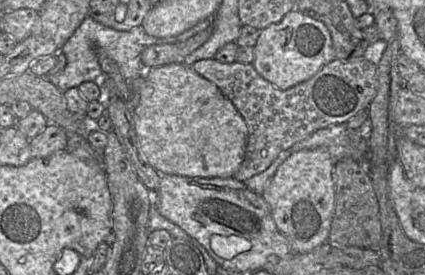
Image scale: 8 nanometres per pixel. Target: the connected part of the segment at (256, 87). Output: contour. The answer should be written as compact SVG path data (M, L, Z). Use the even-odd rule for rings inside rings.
M214 58L196 61L191 67L213 82L233 103L248 127L242 163L233 178L244 182L266 170L278 154L291 148L318 129L346 123L368 107L377 91L377 65L365 58L335 59L313 77L281 90L258 74L252 63L222 63Z

